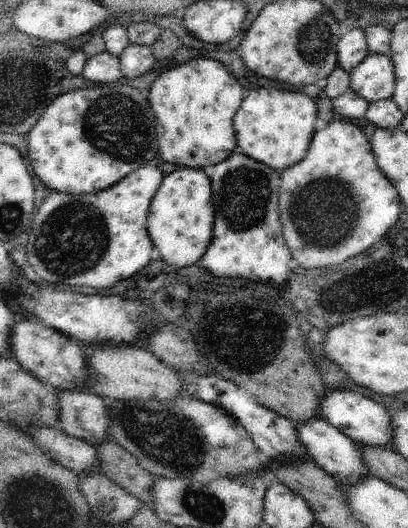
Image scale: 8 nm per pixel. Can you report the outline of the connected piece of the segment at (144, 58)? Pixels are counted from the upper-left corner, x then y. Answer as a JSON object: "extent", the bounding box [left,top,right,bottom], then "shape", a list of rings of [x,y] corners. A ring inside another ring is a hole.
{"extent":[118,45,160,80],"shape":[[[129,45],[118,56],[120,69],[125,78],[135,80],[137,76],[143,76],[147,72],[153,71],[160,64],[155,58],[154,48],[143,45]]]}

